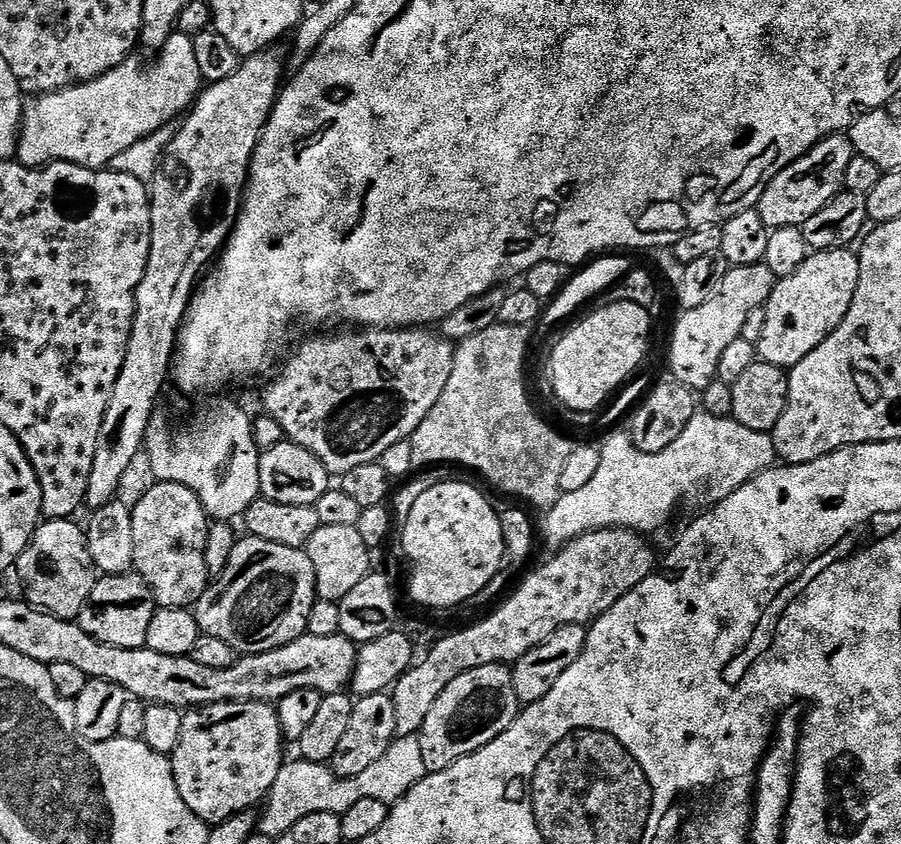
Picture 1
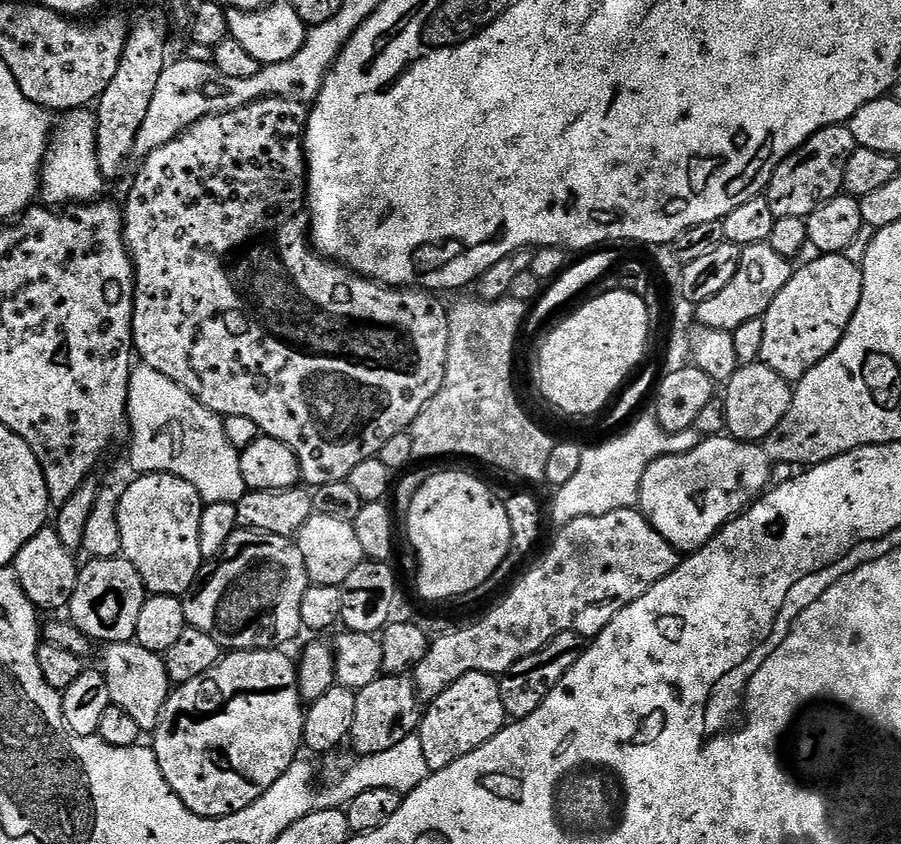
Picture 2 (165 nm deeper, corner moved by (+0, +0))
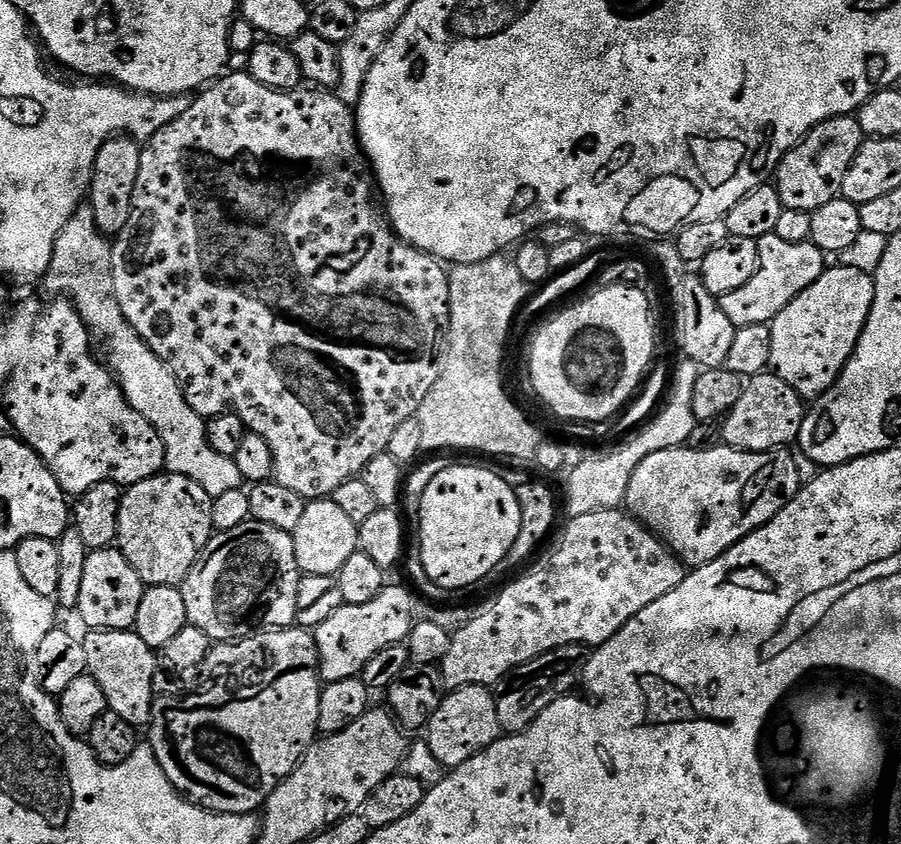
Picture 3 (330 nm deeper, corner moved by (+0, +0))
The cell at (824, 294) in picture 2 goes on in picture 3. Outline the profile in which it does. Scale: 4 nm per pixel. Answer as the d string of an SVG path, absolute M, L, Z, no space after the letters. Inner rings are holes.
M835 267L825 270L814 286L802 290L770 325L771 371L808 402L815 402L835 389L840 371L852 357L860 335L869 327L868 315L874 312L875 279L862 270Z

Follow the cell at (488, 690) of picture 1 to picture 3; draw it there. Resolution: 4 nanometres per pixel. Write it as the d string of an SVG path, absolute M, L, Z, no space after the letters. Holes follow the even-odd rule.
M471 684L465 688L453 688L440 701L438 710L426 725L426 742L434 750L434 758L451 770L470 762L480 752L485 752L495 740L501 739L502 729L498 718L496 696L485 685Z

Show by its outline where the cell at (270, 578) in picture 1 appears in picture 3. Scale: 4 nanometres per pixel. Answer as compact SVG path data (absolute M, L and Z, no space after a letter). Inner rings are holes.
M250 518L242 526L234 526L234 530L213 535L203 550L202 558L196 561L184 579L180 593L186 602L186 614L191 627L202 630L214 642L231 642L243 640L257 630L293 627L297 623L296 607L301 579L292 533Z

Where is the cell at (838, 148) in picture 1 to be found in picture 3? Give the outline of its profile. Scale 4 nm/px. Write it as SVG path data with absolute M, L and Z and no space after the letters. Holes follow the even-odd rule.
M855 115L835 116L833 120L822 122L812 129L795 148L792 148L780 160L774 173L774 183L782 206L790 210L802 210L812 213L818 206L837 199L842 190L842 178L850 170L850 162L858 154L866 137Z

